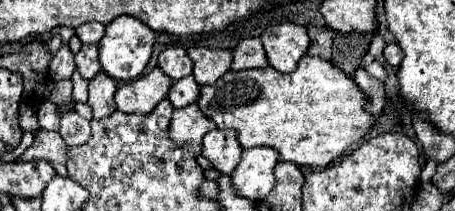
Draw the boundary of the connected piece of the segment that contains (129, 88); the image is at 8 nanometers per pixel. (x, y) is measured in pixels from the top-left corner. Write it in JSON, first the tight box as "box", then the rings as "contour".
{"box":[114,68,170,114],"contour":[[[154,68],[150,74],[122,84],[114,94],[114,102],[120,112],[148,114],[160,100],[168,96],[170,86],[170,78],[160,68]]]}

